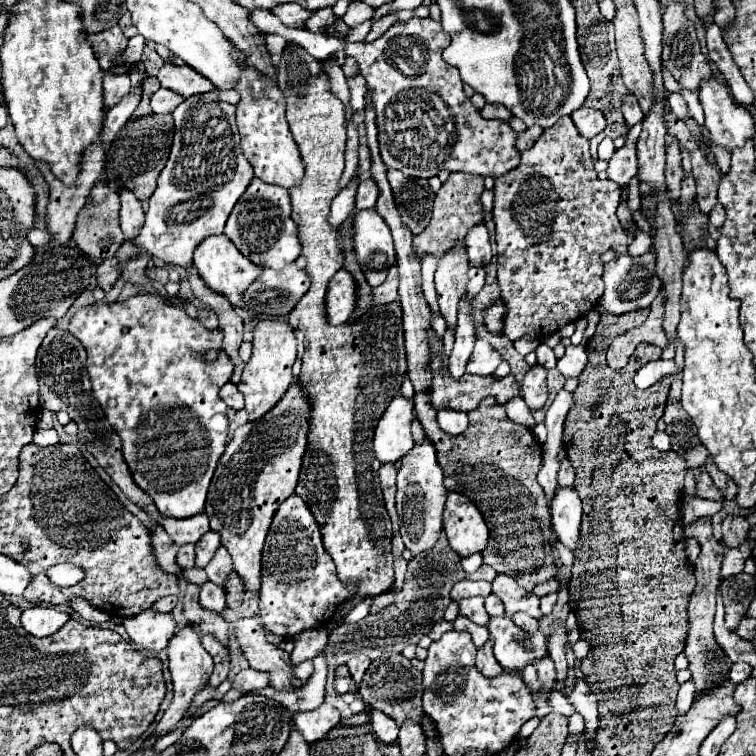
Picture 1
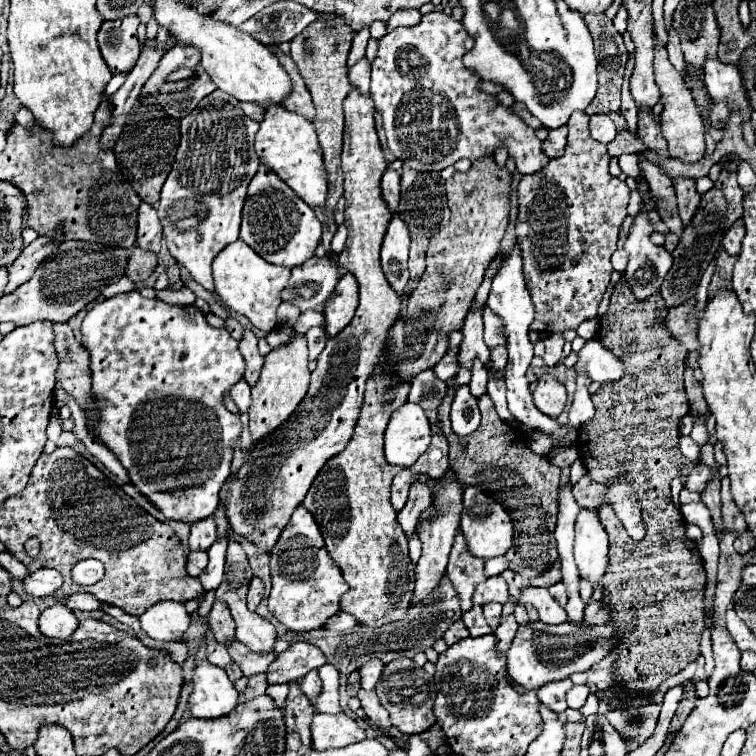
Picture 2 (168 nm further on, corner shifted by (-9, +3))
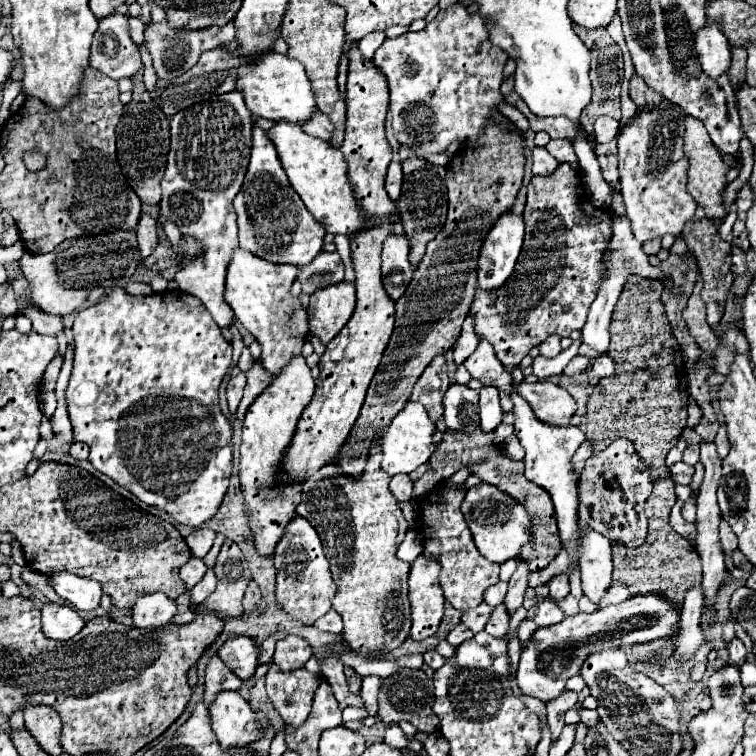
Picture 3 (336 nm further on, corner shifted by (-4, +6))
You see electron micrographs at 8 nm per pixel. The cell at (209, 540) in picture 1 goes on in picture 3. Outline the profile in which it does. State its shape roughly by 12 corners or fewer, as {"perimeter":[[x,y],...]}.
{"perimeter":[[208,570],[190,592],[192,606],[202,602],[216,588],[216,574]]}

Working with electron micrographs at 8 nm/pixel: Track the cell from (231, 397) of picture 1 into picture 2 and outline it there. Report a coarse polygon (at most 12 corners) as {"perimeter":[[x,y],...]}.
{"perimeter":[[245,379],[231,387],[241,413],[251,407],[251,387]]}

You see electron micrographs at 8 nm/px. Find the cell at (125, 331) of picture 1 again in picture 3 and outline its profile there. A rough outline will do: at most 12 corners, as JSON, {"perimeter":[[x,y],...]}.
{"perimeter":[[196,296],[74,320],[74,440],[184,526],[232,470],[232,366]]}

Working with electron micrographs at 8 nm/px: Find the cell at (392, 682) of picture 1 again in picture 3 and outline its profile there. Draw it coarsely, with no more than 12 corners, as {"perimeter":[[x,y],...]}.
{"perimeter":[[402,668],[382,680],[380,720],[432,734],[434,684]]}

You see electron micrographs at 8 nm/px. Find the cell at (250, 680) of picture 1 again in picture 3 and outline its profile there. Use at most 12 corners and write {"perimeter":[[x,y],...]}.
{"perimeter":[[286,636],[274,662],[282,672],[302,668],[312,648],[304,638]]}

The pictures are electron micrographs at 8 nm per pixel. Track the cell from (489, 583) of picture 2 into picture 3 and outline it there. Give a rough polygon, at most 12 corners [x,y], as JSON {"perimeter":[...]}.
{"perimeter":[[508,582],[490,586],[484,594],[484,602],[498,606],[506,598]]}

